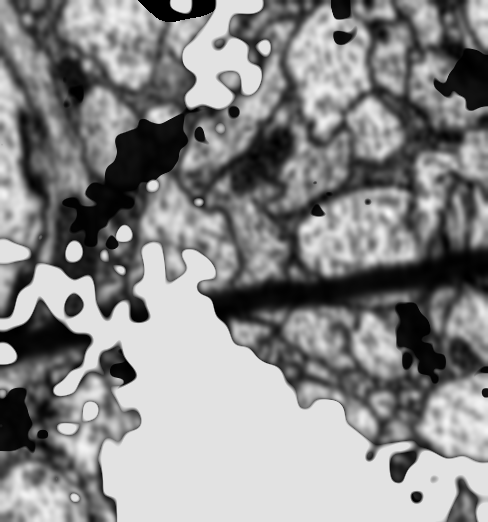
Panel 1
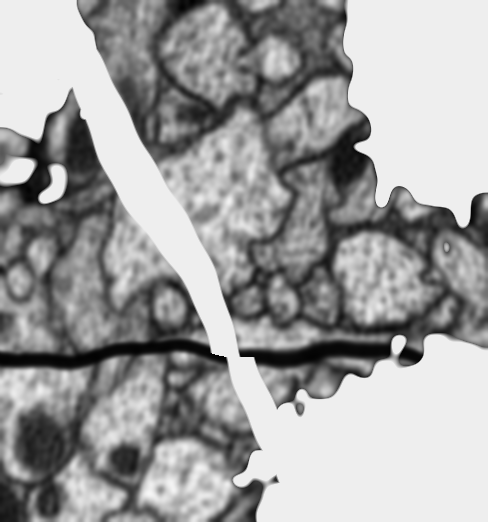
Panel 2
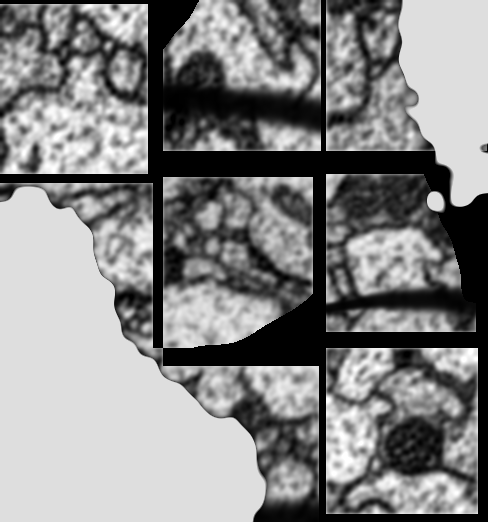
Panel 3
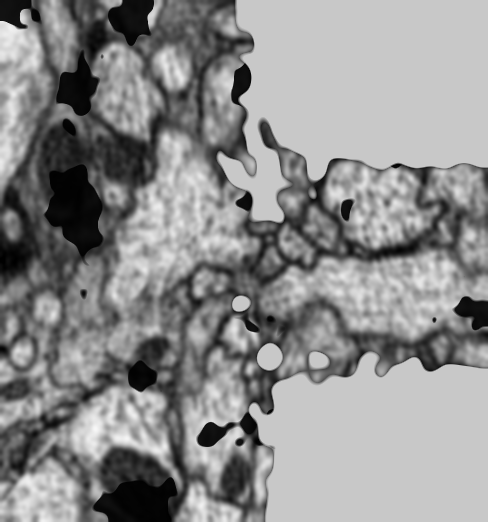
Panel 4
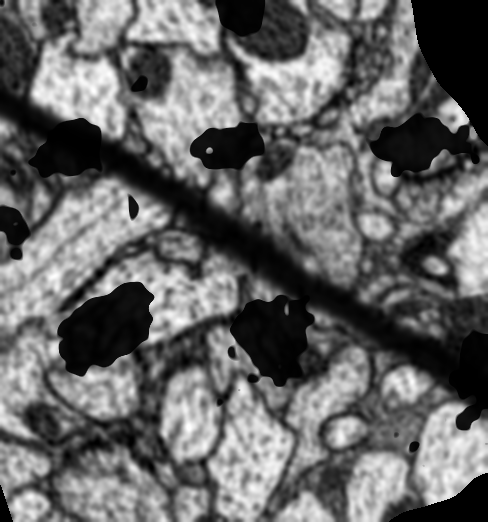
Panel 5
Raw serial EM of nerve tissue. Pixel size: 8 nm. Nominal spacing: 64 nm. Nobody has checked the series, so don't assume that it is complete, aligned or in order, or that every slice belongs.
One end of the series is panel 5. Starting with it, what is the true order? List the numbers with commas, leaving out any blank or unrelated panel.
5, 4, 1, 2, 3

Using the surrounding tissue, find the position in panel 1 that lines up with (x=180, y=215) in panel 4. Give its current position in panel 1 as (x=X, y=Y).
(x=172, y=232)

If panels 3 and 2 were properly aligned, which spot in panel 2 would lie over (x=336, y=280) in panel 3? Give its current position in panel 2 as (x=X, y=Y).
(x=221, y=433)

